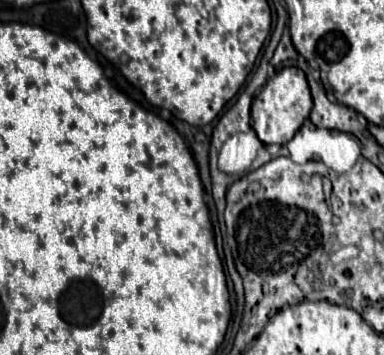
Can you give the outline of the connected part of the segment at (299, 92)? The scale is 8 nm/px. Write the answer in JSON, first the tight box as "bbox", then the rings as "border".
{"bbox":[251,67,313,145],"border":[[[285,67],[263,85],[261,93],[254,99],[251,106],[252,129],[257,133],[259,141],[265,145],[269,143],[285,145],[305,123],[311,107],[313,107],[313,101],[311,101],[305,73],[297,67]]]}

